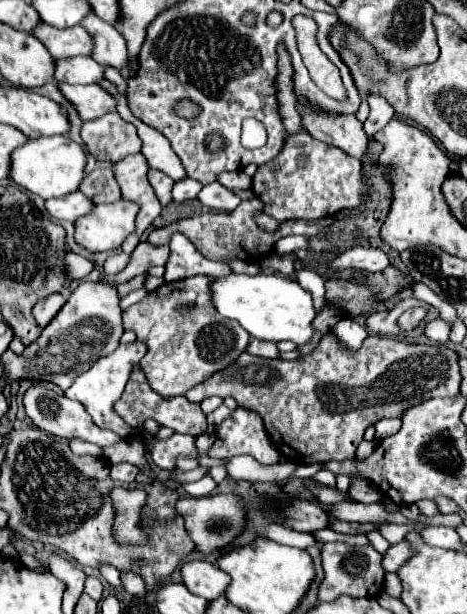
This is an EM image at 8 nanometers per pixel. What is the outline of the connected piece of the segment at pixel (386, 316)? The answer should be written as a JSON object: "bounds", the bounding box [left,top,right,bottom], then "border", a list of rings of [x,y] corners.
{"bounds":[366,298,438,336],"border":[[[408,298],[408,300],[398,302],[398,304],[396,304],[392,310],[388,310],[388,312],[374,312],[372,316],[368,316],[366,328],[368,328],[370,332],[382,334],[382,336],[400,336],[400,334],[404,334],[404,336],[422,336],[424,320],[422,320],[422,324],[420,324],[418,328],[414,328],[412,332],[404,332],[404,330],[398,326],[398,318],[400,318],[408,308],[414,308],[414,306],[426,308],[426,312],[428,312],[426,320],[432,320],[432,318],[438,316],[438,312],[436,312],[432,306],[426,306],[424,302],[420,302],[420,300],[416,300],[416,298]]]}

